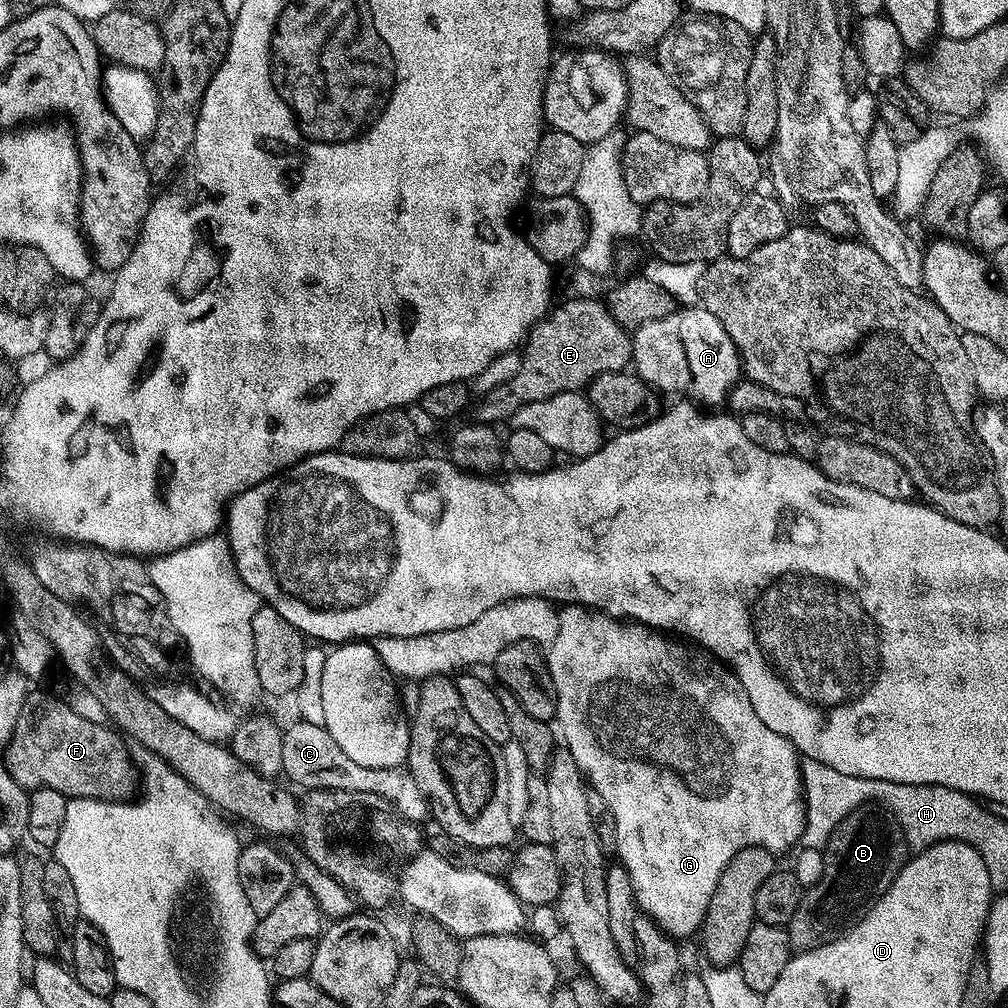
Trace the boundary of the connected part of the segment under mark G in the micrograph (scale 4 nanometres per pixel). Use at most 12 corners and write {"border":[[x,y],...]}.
{"border":[[569,604],[563,747],[640,909],[701,931],[804,835],[795,746],[707,651]]}

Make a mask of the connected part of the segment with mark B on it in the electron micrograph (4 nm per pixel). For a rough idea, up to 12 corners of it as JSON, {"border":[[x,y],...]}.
{"border":[[856,808],[786,925],[796,952],[844,936],[910,856],[896,816]]}

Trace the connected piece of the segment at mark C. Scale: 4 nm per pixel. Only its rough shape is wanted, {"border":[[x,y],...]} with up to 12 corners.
{"border":[[323,724],[283,729],[282,772],[304,790],[378,794],[409,822],[428,799],[407,767],[358,766]]}

